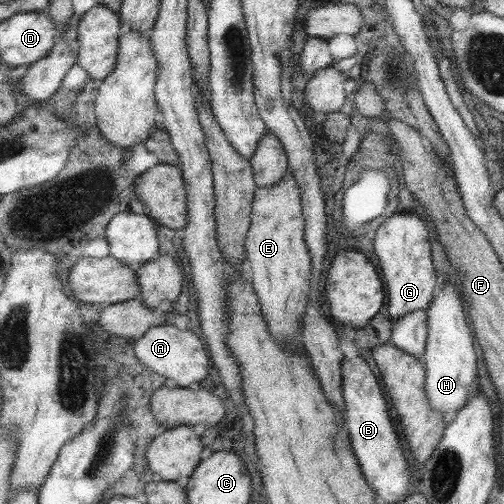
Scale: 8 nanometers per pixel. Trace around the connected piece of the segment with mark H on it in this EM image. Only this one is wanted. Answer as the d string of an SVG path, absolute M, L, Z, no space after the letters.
M443 282L439 286L439 293L431 299L426 312L426 339L424 353L419 358L422 363L425 378L425 397L431 410L438 412L443 417L443 422L447 424L452 421L456 412L467 404L473 393L478 388L478 378L475 369L475 352L473 351L472 334L465 315L465 304L463 304L457 287L448 282Z

